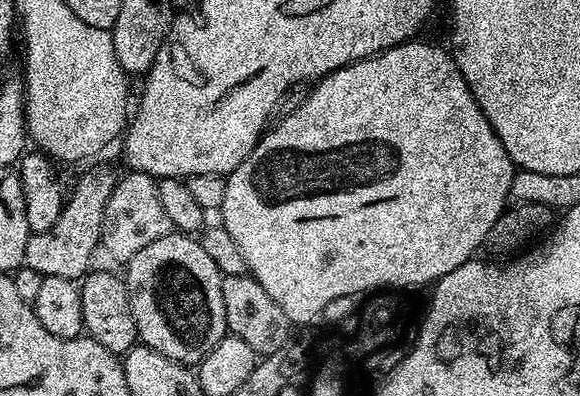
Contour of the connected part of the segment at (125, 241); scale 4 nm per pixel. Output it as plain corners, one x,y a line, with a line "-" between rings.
127,171
127,176
119,184
115,183
110,190
110,197
104,206
102,215
101,251
107,252
114,260
129,262
160,238
171,235
172,225
164,206
160,206
155,177
146,172

